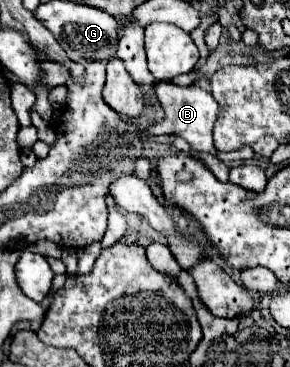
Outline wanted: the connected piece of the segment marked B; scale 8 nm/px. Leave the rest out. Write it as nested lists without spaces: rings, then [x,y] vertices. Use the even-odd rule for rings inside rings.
[[[160,81],[158,87],[156,87],[156,95],[160,99],[160,105],[166,113],[164,121],[160,123],[150,125],[148,130],[145,131],[148,135],[164,135],[164,133],[174,133],[174,135],[180,135],[184,137],[192,151],[198,151],[198,153],[214,153],[214,141],[212,141],[212,129],[214,129],[214,123],[218,121],[218,113],[220,113],[220,105],[214,101],[214,97],[196,87],[196,85],[190,85],[190,87],[178,87],[170,81]]]

